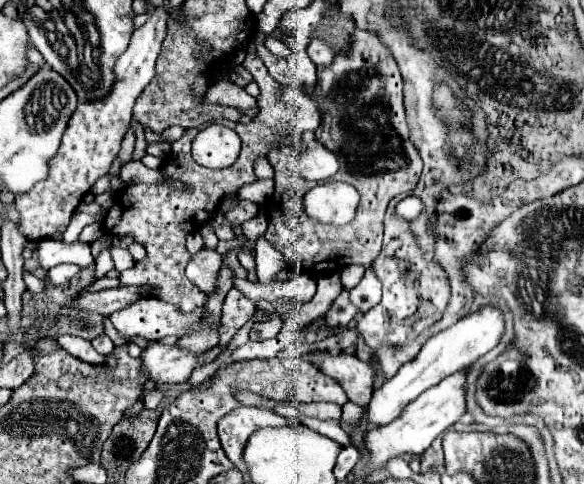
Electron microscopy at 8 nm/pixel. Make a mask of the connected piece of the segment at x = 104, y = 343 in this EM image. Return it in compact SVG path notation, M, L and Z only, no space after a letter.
M99 335L99 337L95 337L95 339L91 339L91 345L93 345L93 349L97 351L97 353L101 353L101 355L109 355L111 351L113 351L113 341L107 337L107 335Z

